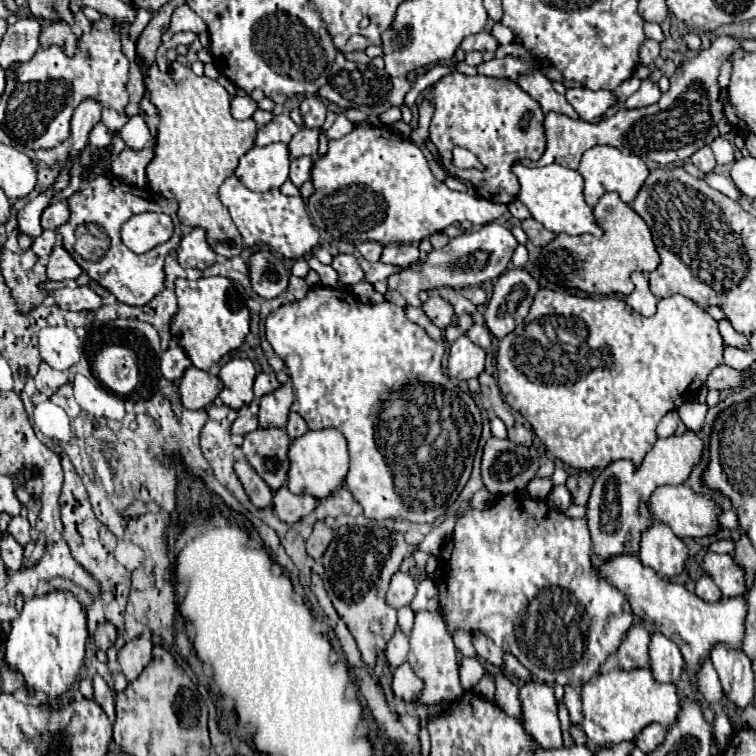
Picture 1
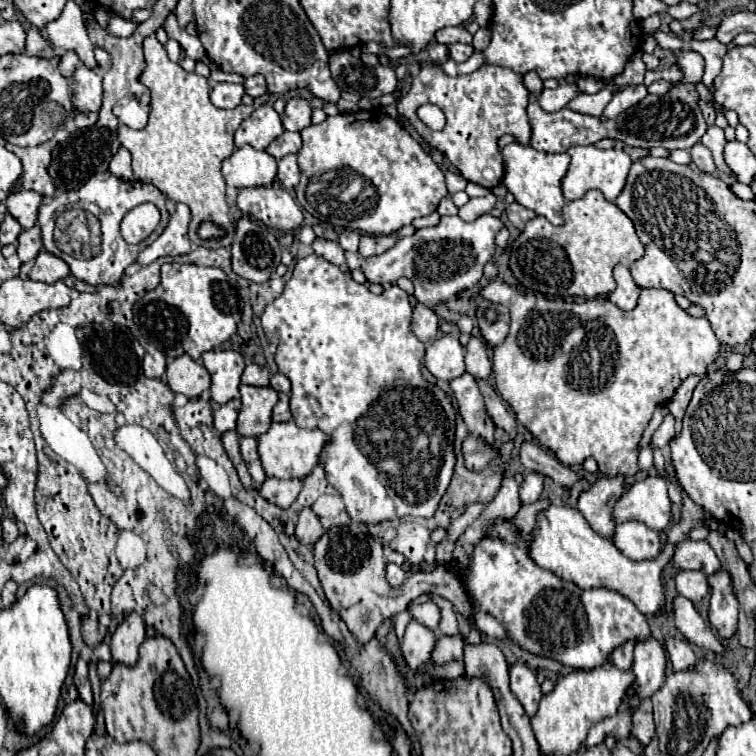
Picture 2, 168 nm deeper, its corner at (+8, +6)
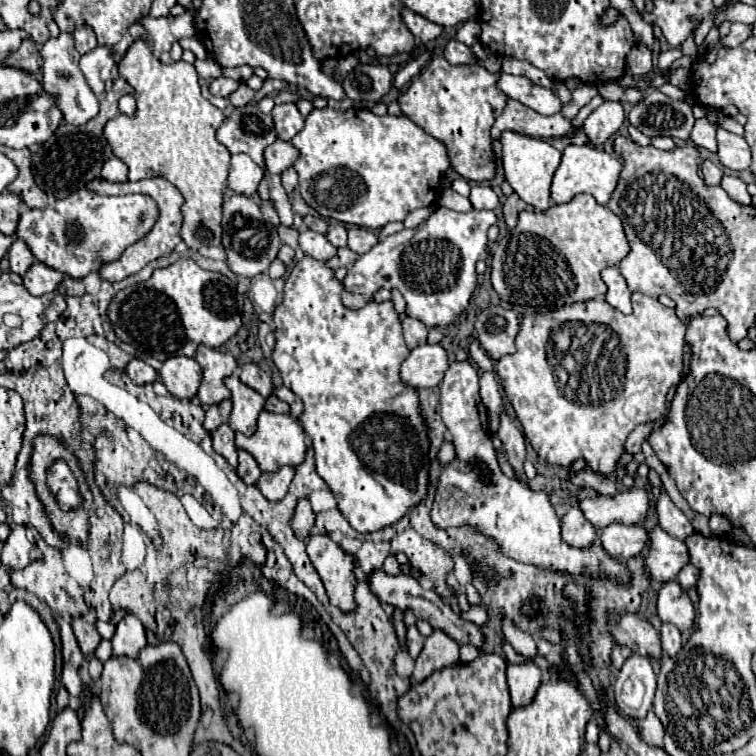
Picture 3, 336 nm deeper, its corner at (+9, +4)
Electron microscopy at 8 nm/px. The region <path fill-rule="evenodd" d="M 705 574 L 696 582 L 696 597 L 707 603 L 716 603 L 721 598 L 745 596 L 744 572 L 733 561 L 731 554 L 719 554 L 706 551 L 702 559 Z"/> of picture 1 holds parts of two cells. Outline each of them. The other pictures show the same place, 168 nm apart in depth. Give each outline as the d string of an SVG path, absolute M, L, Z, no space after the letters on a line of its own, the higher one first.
M706 551L702 559L702 570L718 585L723 598L745 596L744 572L733 561L731 554Z
M703 574L698 582L696 582L695 591L696 597L699 597L701 601L707 601L707 603L716 603L720 601L723 596L720 589L714 580L709 577L708 574Z

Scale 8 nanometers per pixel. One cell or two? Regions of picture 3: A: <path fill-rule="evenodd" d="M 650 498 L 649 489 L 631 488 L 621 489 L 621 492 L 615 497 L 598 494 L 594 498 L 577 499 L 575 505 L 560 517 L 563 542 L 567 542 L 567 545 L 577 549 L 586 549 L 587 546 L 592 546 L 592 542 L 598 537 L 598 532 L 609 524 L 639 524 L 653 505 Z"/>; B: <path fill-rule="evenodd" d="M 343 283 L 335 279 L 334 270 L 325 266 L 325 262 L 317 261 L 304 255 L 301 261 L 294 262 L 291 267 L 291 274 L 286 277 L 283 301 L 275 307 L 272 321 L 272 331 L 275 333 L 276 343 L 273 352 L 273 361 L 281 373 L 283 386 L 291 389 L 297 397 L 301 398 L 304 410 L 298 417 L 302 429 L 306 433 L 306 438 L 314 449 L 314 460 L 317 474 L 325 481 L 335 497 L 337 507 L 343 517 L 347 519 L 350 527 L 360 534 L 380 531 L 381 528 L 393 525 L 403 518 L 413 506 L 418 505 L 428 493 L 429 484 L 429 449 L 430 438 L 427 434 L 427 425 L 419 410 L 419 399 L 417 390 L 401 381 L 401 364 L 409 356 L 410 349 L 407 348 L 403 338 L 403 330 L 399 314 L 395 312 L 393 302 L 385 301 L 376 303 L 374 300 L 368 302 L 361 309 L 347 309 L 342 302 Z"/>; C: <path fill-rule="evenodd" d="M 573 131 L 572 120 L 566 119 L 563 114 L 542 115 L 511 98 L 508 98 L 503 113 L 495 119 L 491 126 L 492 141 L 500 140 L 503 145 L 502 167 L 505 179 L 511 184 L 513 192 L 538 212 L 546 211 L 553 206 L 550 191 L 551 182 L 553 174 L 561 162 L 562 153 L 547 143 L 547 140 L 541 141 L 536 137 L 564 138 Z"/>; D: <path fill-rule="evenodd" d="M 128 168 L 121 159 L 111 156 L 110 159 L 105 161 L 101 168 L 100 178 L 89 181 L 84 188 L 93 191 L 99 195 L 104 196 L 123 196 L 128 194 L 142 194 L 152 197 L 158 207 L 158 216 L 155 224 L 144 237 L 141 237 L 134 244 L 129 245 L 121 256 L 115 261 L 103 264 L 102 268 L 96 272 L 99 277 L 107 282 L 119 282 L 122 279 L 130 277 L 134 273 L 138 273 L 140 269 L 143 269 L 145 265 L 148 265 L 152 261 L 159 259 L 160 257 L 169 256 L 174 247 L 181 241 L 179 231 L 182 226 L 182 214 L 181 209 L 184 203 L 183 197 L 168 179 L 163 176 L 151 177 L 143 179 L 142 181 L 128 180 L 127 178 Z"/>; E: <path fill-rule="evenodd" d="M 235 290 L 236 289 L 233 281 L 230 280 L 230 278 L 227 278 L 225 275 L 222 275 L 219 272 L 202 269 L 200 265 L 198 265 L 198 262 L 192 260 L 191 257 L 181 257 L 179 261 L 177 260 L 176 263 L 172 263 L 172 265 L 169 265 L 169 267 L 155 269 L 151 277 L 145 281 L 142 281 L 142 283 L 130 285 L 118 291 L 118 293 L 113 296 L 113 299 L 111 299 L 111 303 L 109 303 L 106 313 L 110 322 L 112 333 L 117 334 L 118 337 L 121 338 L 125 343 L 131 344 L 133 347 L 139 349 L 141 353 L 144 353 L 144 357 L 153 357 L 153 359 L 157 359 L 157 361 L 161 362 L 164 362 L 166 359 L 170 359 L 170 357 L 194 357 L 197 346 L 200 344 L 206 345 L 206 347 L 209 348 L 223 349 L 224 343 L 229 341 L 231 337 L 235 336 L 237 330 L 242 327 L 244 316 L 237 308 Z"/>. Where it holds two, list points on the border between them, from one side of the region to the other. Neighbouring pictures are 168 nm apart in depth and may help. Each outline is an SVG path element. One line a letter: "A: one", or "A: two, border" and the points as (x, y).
A: two, border (575, 505), (585, 518), (598, 531)
B: one
C: two, border (535, 137), (505, 129), (499, 135), (500, 139)
D: two, border (100, 178), (102, 177), (113, 182), (128, 180)
E: one

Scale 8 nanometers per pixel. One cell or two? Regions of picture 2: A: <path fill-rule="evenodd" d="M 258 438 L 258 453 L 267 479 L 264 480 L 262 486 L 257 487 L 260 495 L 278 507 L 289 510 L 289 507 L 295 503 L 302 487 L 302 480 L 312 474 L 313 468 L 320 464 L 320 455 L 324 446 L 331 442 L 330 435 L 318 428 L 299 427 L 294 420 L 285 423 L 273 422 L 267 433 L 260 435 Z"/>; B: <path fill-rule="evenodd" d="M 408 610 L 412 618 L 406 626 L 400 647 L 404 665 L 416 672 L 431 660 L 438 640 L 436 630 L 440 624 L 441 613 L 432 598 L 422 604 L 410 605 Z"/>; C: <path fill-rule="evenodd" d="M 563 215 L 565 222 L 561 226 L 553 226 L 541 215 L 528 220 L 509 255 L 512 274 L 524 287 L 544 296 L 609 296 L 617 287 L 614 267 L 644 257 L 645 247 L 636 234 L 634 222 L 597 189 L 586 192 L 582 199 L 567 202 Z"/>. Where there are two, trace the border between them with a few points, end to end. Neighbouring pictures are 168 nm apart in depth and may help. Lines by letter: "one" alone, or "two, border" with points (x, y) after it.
A: two, border (267, 477), (272, 476), (281, 479), (299, 478), (301, 480)
B: two, border (412, 617), (415, 617), (435, 631)
C: one

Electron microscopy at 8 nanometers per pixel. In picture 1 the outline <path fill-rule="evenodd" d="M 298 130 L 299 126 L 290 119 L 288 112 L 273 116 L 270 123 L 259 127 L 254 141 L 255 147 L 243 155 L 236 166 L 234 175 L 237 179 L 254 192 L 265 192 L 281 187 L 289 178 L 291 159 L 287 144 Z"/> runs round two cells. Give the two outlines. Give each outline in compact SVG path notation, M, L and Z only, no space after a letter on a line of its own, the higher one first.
M288 112L273 116L270 123L257 129L255 146L266 146L271 143L285 143L292 139L292 136L298 132L299 126L290 119Z
M285 143L255 146L239 159L234 175L250 191L265 192L283 185L290 163Z

